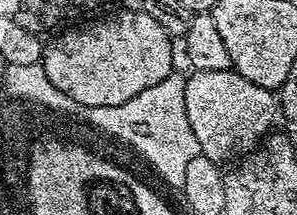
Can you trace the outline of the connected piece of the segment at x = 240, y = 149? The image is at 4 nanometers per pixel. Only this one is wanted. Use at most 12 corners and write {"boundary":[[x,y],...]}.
{"boundary":[[234,69],[194,70],[185,111],[200,154],[255,150],[274,92]]}

